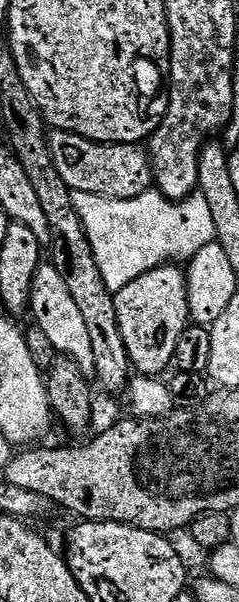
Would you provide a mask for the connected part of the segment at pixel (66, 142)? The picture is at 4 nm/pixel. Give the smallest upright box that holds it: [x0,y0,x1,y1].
[47,129,152,200]

